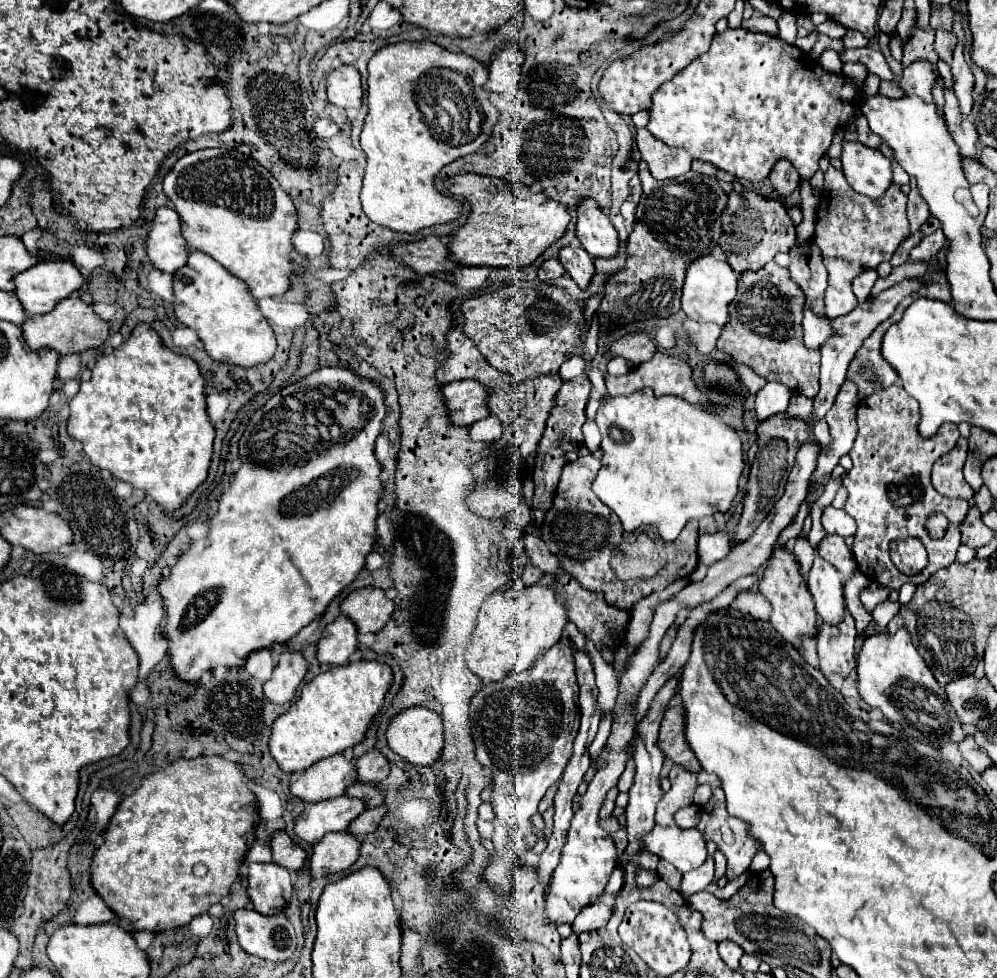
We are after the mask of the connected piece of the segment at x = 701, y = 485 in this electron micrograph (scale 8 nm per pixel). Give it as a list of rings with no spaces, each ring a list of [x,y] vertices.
[[[651,388],[631,396],[607,398],[595,418],[601,430],[601,470],[593,482],[593,492],[621,520],[625,532],[653,526],[663,540],[675,540],[693,518],[703,518],[715,510],[727,512],[739,490],[739,476],[745,466],[737,432],[713,412],[685,402],[679,396],[655,396]]]

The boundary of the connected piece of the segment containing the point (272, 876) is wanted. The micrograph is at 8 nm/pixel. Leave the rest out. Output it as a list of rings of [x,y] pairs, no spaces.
[[[251,864],[249,866],[249,888],[247,896],[253,902],[253,908],[261,914],[275,914],[285,906],[281,892],[291,892],[289,886],[281,882],[291,882],[287,868],[279,864]]]

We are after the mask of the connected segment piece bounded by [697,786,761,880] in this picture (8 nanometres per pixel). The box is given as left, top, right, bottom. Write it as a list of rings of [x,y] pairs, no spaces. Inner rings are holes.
[[[717,786],[713,790],[713,798],[701,808],[697,828],[701,830],[705,840],[713,840],[717,844],[717,850],[725,854],[725,858],[727,858],[727,880],[735,880],[737,876],[747,872],[753,856],[761,848],[759,842],[751,842],[751,838],[747,838],[747,832],[743,832],[743,822],[739,822],[739,818],[731,818],[731,814],[727,812],[725,794],[723,794],[721,786]]]

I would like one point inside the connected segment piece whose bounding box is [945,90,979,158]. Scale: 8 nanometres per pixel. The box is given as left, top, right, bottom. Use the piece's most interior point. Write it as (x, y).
(964, 133)

